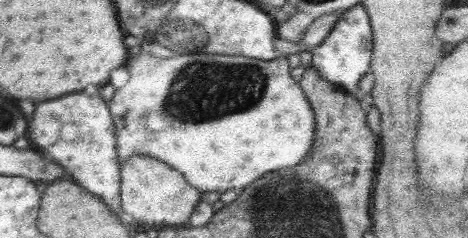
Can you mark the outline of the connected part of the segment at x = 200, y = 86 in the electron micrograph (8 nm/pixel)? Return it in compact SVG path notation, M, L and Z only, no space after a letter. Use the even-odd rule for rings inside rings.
M165 48L165 52L167 54L161 57L152 57L141 51L127 60L129 80L115 90L107 102L115 131L118 164L134 154L145 154L176 170L189 186L201 193L238 192L268 172L293 168L311 151L316 129L313 114L297 80L290 76L286 57L276 56L268 61L203 54L173 58L169 48Z

